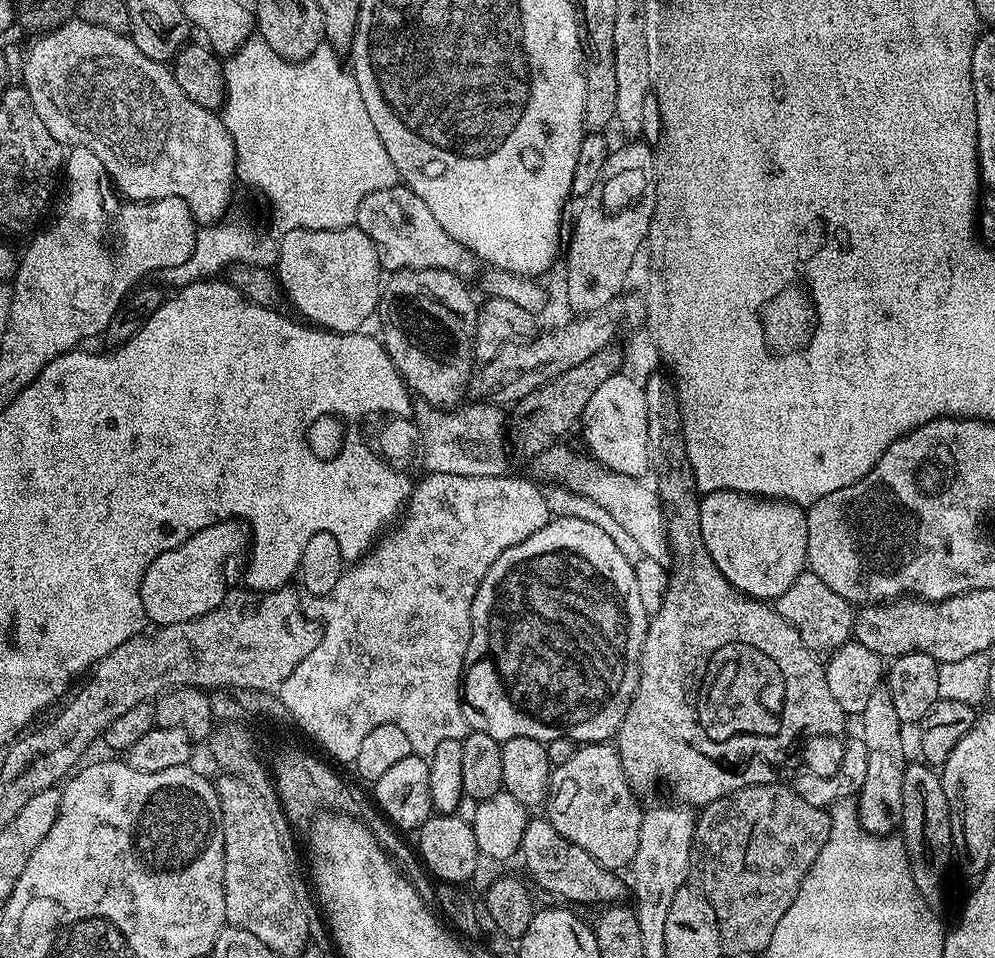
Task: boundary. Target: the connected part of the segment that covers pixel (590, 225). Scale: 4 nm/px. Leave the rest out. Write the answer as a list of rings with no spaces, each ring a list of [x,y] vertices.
[[[639,143],[613,147],[597,182],[579,201],[572,241],[566,244],[568,304],[573,313],[609,307],[615,301],[612,299],[625,291],[620,284],[625,268],[637,263],[636,255],[645,247],[656,205],[656,158],[651,143]]]

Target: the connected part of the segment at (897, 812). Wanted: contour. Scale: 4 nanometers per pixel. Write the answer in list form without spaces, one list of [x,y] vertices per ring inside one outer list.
[[[879,686],[874,690],[866,710],[858,714],[862,739],[866,746],[866,782],[855,797],[856,814],[864,831],[873,836],[886,836],[895,833],[900,827],[902,814],[902,774],[906,757],[904,757],[904,736],[894,702],[890,702],[887,687]]]

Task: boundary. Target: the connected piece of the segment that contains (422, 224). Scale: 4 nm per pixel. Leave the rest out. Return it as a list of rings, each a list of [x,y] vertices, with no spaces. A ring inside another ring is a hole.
[[[403,183],[366,194],[356,211],[355,227],[361,228],[379,248],[380,267],[385,273],[401,272],[407,268],[437,268],[461,278],[477,275],[477,257],[466,250],[462,242],[454,242],[454,238],[438,226],[438,218],[430,214],[430,206],[426,206],[426,202]]]

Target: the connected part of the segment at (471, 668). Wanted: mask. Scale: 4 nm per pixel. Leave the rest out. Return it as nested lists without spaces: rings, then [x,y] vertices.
[[[558,516],[549,519],[542,530],[534,530],[530,538],[518,542],[518,546],[510,546],[490,566],[486,578],[478,586],[478,594],[474,594],[472,603],[472,633],[470,646],[464,659],[464,679],[460,685],[460,705],[469,729],[473,732],[490,734],[490,738],[506,741],[510,738],[534,738],[550,741],[554,738],[568,737],[580,744],[599,744],[615,737],[622,726],[622,718],[626,718],[626,710],[630,710],[630,702],[636,693],[640,677],[640,655],[646,642],[646,630],[650,614],[646,606],[642,606],[638,595],[638,578],[634,578],[634,564],[614,546],[610,534],[594,522],[582,522],[582,518]]]

